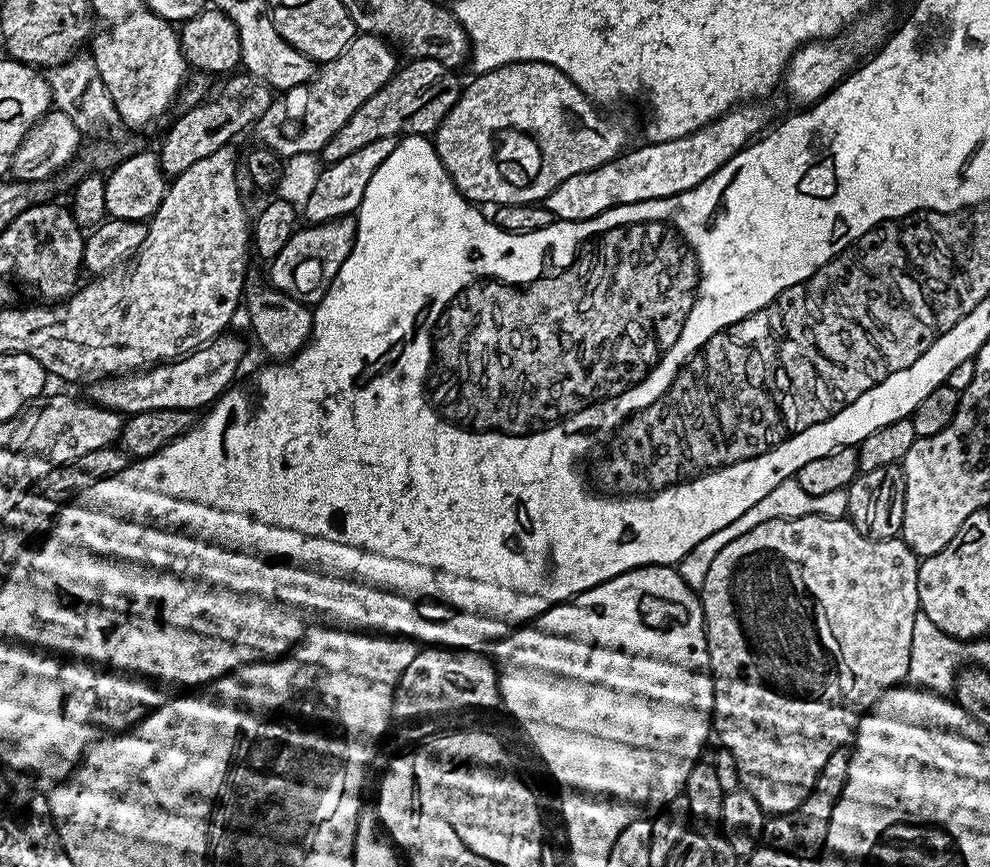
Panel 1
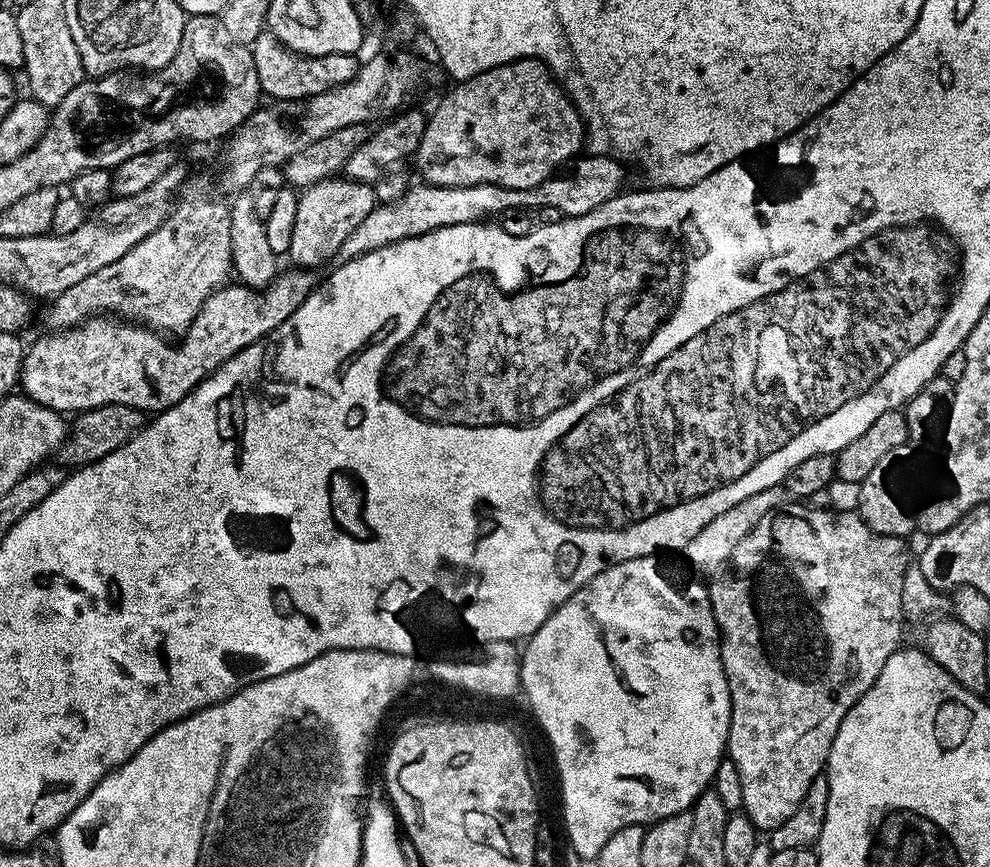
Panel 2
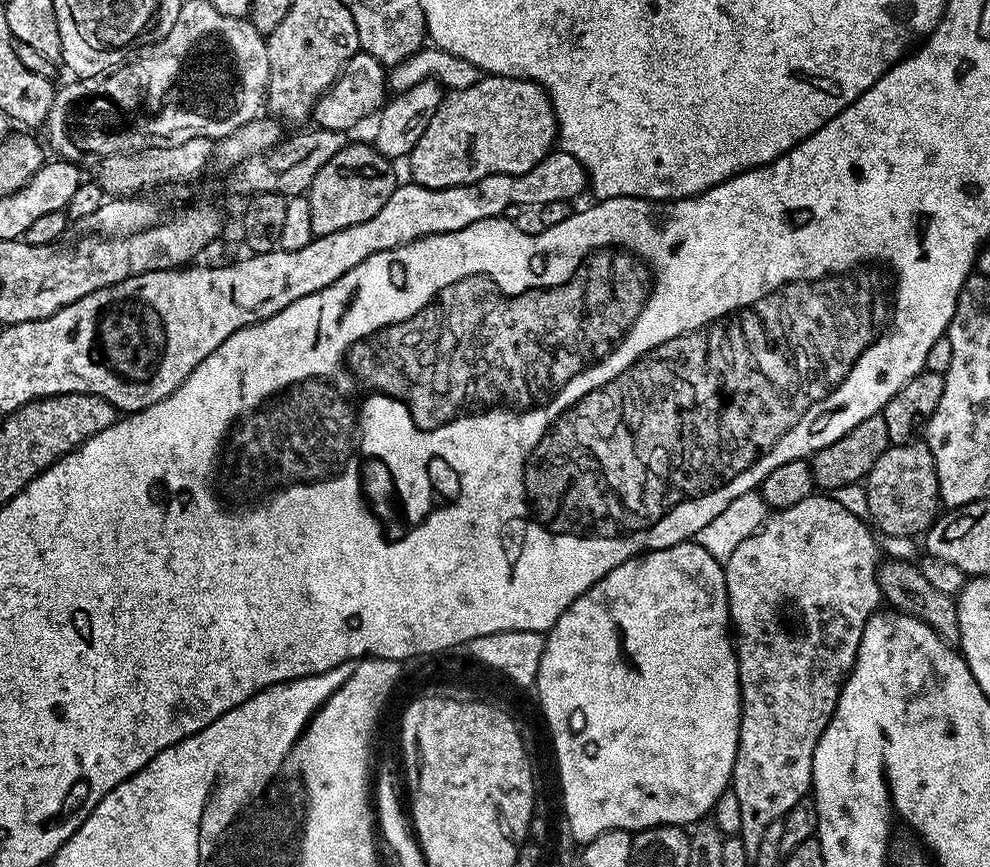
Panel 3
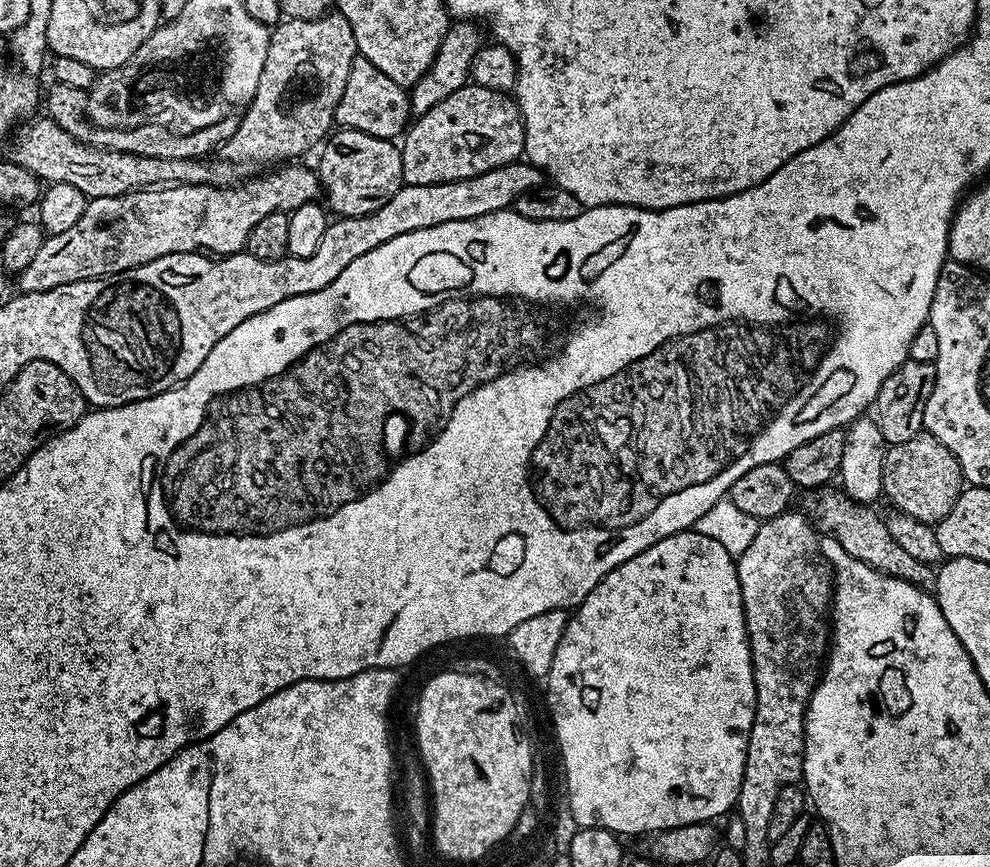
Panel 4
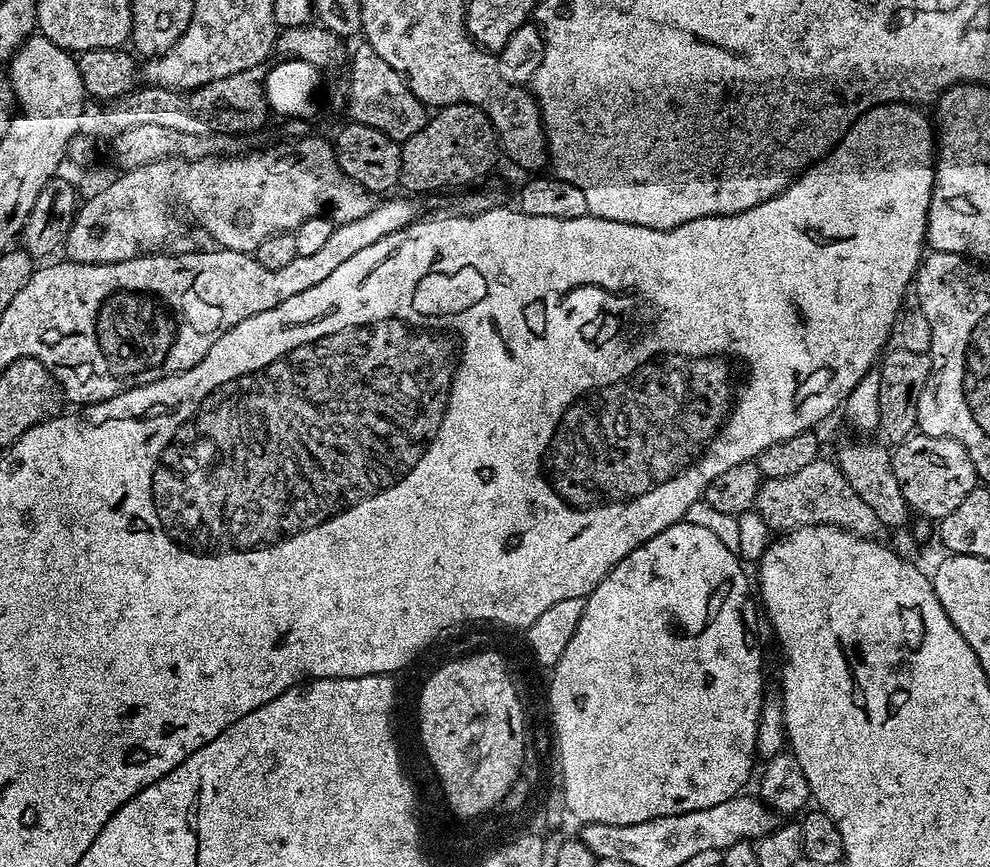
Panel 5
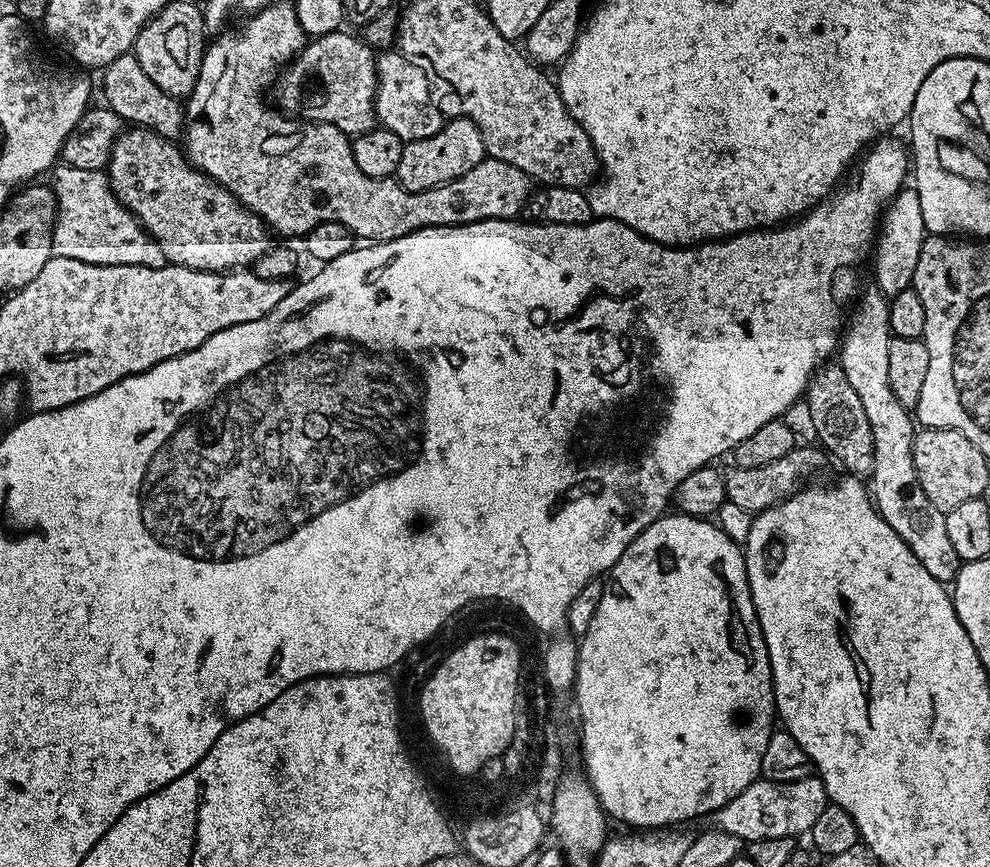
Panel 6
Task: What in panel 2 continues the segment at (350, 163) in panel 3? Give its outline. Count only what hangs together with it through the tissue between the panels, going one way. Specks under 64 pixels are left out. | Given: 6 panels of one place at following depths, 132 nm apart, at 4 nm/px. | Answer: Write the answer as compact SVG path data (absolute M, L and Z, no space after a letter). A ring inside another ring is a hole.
M329 178L318 182L303 189L299 198L298 219L294 222L294 242L290 242L290 250L286 256L287 259L292 259L296 263L293 265L300 270L320 270L327 260L335 261L342 242L346 242L346 238L354 234L354 229L360 225L362 218L366 218L366 214L370 214L378 206L378 192L373 185L347 178Z

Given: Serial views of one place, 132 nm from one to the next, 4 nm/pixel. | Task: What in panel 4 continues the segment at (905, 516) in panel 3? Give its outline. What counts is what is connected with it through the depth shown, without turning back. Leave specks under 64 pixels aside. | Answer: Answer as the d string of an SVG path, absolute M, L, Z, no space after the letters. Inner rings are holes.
M921 434L901 444L893 444L884 458L883 495L892 499L897 513L905 512L918 522L931 526L954 510L966 481L960 472L958 458L938 442L938 438Z

